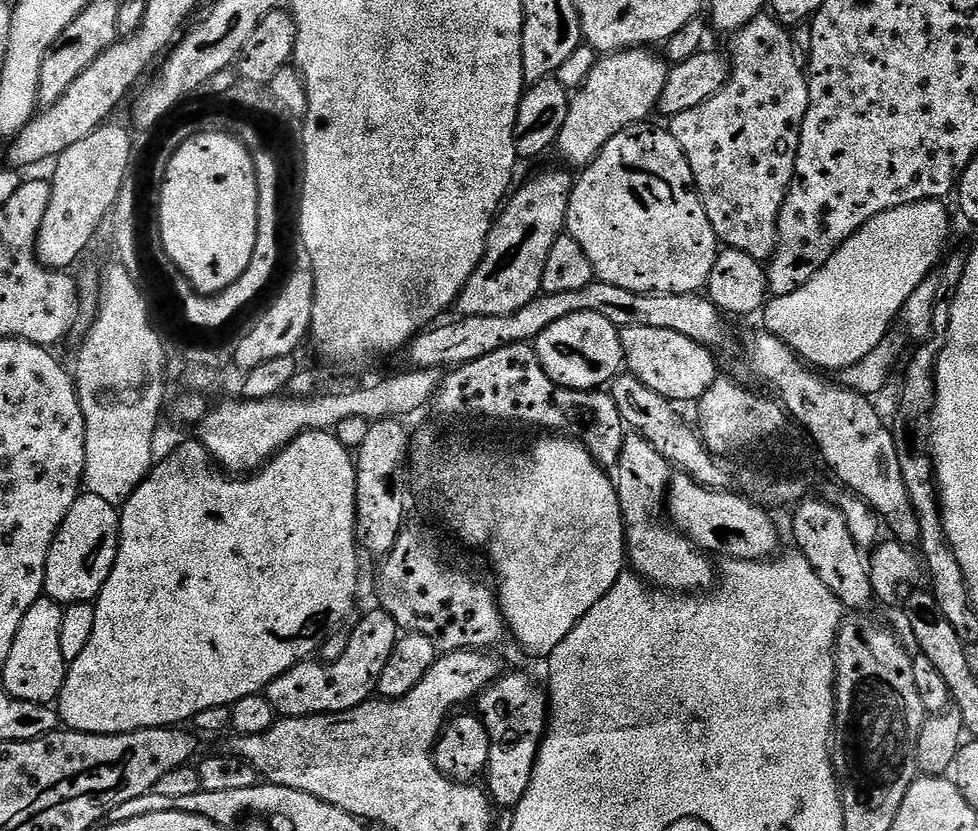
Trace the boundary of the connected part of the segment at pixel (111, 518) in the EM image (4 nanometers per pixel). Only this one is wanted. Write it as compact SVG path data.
M85 491L76 497L74 506L70 506L50 546L50 554L46 558L44 595L57 600L61 606L95 601L102 586L106 586L106 578L110 578L110 570L114 570L119 549L120 514L117 505Z

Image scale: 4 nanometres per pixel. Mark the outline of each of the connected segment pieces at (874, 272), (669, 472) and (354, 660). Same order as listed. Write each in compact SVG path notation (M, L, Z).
M919 200L870 218L866 226L838 246L835 254L816 271L810 282L794 290L794 294L772 296L765 303L762 309L763 327L790 345L801 360L817 369L839 370L862 362L862 358L866 358L866 354L870 354L870 350L874 350L874 346L878 346L878 342L882 342L884 335L893 327L910 294L941 263L946 252L944 240L940 237L944 206L938 200Z
M631 433L625 437L623 450L620 452L620 457L616 459L611 478L612 485L616 487L624 519L626 556L636 575L643 576L647 583L658 588L671 590L677 594L696 594L713 587L714 564L712 568L711 562L708 561L711 559L703 551L697 550L687 536L677 531L671 523L666 522L664 516L663 518L659 516L660 507L662 509L665 507L673 475L673 469L668 461L662 458L662 454L658 454L658 450L654 450L654 446L650 446L640 435Z
M375 611L366 613L357 622L356 629L348 636L344 653L337 660L329 664L315 664L317 661L309 658L270 682L266 695L277 717L327 716L334 712L345 712L363 704L376 692L378 674L382 674L382 666L386 666L390 650L394 650L398 629L390 614Z

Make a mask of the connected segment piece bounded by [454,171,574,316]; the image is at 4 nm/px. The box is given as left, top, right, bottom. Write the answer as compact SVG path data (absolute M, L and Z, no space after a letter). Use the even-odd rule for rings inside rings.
M540 172L507 197L506 203L492 221L488 245L478 270L474 270L461 290L460 297L456 299L454 308L460 316L509 316L541 295L542 270L546 268L546 258L550 258L550 249L568 223L568 203L574 183L573 173L568 172Z

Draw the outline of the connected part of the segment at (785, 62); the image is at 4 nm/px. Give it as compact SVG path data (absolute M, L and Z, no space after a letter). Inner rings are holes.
M761 14L755 20L748 21L744 27L736 29L731 37L731 40L733 40L732 56L730 55L730 75L728 81L722 86L722 90L718 90L718 94L714 94L706 102L702 102L702 106L694 106L694 110L686 110L682 114L671 117L670 120L670 130L674 134L674 138L678 138L678 146L682 146L682 150L686 154L686 162L690 162L690 170L696 183L696 190L700 193L700 201L706 210L706 218L710 218L710 222L714 226L716 239L720 241L721 245L734 250L742 250L746 254L750 254L750 258L761 262L771 260L772 255L776 252L776 239L778 238L778 222L776 219L780 217L782 202L790 190L792 179L796 173L796 155L798 154L800 131L808 109L809 77L806 75L801 61L800 64L796 61L796 48L792 45L792 40L788 36L791 36L789 29L768 14Z

